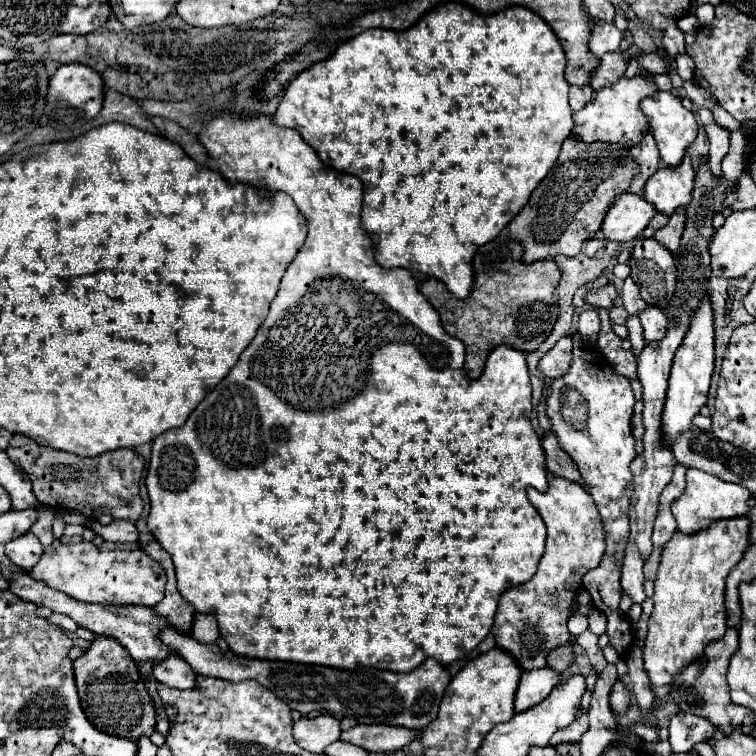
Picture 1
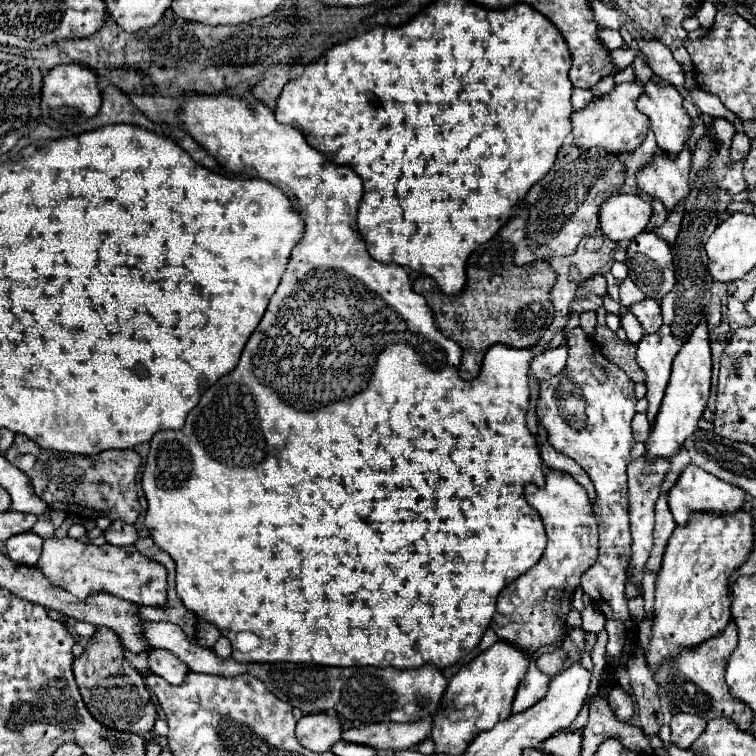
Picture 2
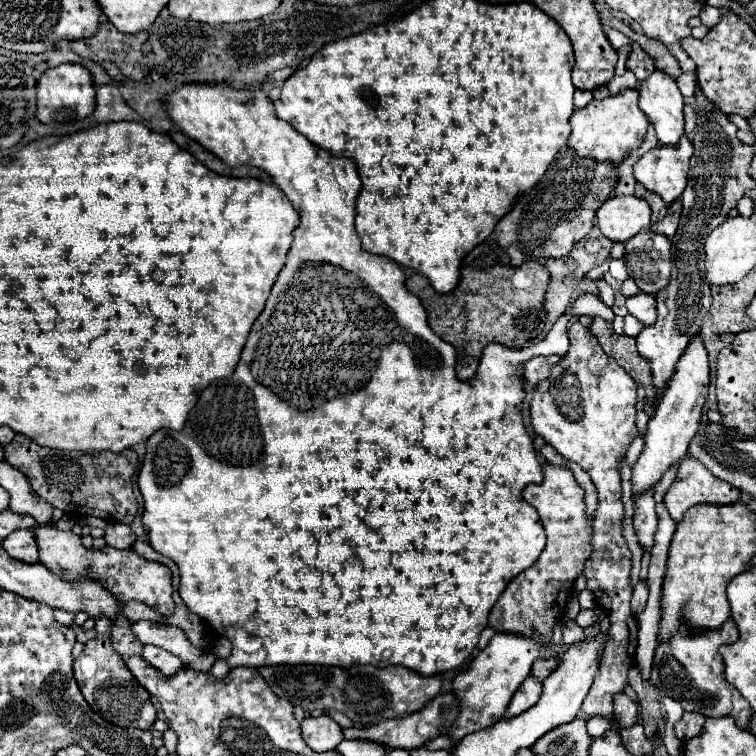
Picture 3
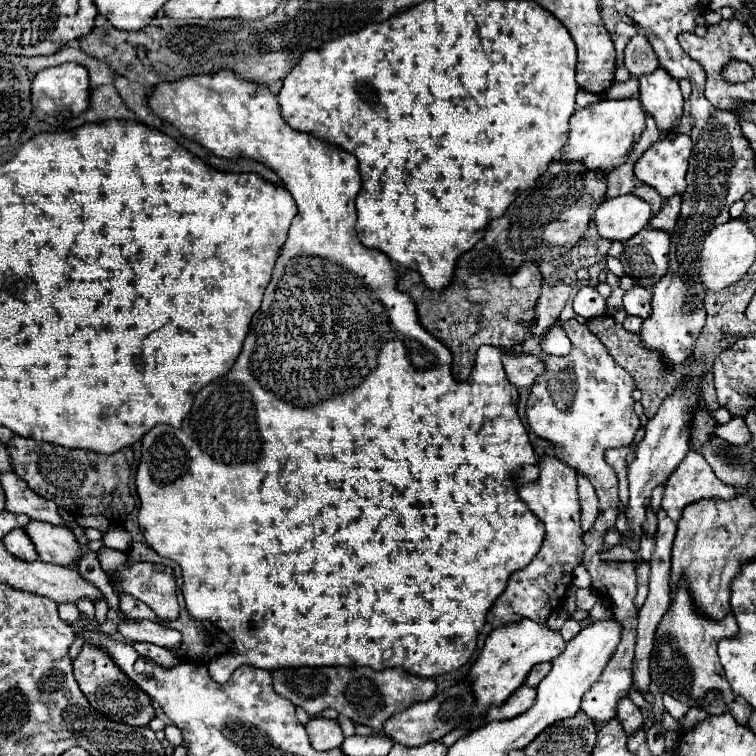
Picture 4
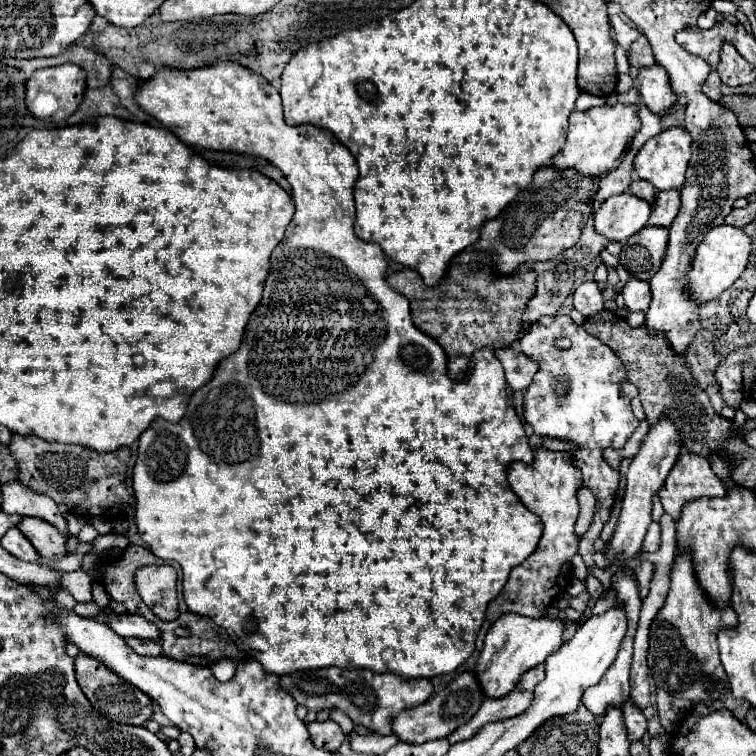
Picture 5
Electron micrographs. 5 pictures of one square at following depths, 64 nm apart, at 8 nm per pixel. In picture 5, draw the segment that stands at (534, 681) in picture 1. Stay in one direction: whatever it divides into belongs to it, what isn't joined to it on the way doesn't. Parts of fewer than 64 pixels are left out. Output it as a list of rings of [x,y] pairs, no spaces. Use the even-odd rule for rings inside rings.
[[[510,692],[502,698],[486,698],[484,704],[480,706],[480,710],[476,712],[476,716],[468,724],[462,724],[456,732],[452,732],[448,736],[448,742],[456,744],[462,740],[468,740],[488,722],[498,722],[498,720],[506,720],[506,718],[522,714],[530,706],[532,698],[534,698],[532,692],[528,692],[528,694],[526,692]]]

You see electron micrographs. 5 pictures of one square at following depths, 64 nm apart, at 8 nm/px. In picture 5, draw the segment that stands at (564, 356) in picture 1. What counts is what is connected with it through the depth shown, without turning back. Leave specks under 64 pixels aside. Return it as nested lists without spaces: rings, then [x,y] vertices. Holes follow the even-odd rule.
[[[502,348],[496,350],[496,358],[502,362],[506,382],[512,390],[526,390],[528,384],[532,384],[532,376],[536,374],[538,364],[532,362],[528,356],[524,356],[516,348]]]

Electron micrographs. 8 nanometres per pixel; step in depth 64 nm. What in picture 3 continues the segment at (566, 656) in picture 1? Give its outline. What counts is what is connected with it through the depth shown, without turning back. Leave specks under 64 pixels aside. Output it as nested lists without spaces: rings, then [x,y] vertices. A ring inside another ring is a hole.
[[[544,658],[544,660],[536,660],[534,662],[534,666],[532,666],[532,678],[536,678],[536,680],[544,680],[554,668],[556,668],[556,664],[558,664],[558,660],[556,658]]]

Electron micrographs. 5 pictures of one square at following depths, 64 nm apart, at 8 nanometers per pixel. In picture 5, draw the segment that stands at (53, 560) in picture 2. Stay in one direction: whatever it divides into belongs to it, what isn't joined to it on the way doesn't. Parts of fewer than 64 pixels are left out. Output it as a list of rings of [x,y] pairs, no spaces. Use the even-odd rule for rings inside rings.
[[[24,516],[16,528],[20,528],[20,532],[32,542],[32,546],[38,550],[38,554],[48,556],[48,558],[64,554],[66,536],[60,534],[52,524],[38,520],[38,518]],[[144,566],[140,572],[136,572],[136,588],[144,604],[160,620],[174,620],[178,617],[176,581],[176,570],[172,566]],[[162,610],[164,616],[170,614],[172,618],[162,618]]]

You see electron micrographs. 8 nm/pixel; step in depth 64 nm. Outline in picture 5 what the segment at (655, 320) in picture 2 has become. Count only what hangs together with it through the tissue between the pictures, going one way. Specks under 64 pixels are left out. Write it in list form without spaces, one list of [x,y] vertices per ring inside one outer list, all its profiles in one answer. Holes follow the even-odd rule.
[[[630,278],[626,282],[626,286],[622,288],[622,296],[624,296],[624,304],[630,308],[630,312],[648,310],[648,304],[650,304],[650,286],[648,286],[646,280]]]

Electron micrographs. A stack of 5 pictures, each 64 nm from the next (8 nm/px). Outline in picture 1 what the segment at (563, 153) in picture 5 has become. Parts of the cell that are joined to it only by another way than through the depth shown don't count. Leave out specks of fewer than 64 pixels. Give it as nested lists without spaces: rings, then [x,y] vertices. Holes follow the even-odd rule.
[[[634,76],[632,80],[620,78],[610,88],[602,88],[594,92],[592,102],[580,110],[574,112],[574,136],[582,142],[606,142],[606,144],[624,144],[626,148],[638,146],[644,136],[648,134],[648,120],[640,110],[640,100],[648,94],[656,92],[656,86],[652,82],[646,82],[640,76]]]

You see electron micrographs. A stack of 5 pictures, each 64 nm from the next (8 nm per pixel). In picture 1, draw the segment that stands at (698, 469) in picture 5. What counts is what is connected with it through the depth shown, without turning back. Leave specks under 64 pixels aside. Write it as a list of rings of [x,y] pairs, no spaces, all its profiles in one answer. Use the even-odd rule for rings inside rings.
[[[688,468],[686,470],[686,488],[684,488],[682,496],[672,502],[672,514],[676,518],[680,532],[694,534],[694,532],[706,528],[708,524],[712,524],[714,520],[746,516],[750,512],[748,498],[750,498],[750,492],[744,486],[724,482],[724,480],[720,480],[708,472],[696,470],[696,468]]]

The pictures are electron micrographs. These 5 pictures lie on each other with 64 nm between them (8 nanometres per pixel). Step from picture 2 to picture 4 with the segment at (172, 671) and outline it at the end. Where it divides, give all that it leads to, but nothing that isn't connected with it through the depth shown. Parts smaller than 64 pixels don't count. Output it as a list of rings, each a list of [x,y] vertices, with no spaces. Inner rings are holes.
[[[134,642],[132,648],[144,656],[144,658],[150,658],[162,666],[172,666],[172,664],[178,664],[178,656],[172,654],[170,650],[162,648],[162,646],[156,646],[156,644],[146,644],[146,642]]]

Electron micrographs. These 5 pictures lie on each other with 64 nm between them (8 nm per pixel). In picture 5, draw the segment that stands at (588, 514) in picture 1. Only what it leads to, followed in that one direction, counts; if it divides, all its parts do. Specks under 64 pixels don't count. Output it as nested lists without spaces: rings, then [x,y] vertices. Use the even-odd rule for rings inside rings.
[[[538,448],[532,464],[512,462],[508,466],[508,482],[522,504],[540,516],[544,524],[544,534],[536,546],[536,550],[518,564],[502,592],[488,604],[486,618],[496,622],[504,612],[514,612],[522,616],[540,618],[542,606],[562,594],[570,582],[570,562],[578,552],[578,536],[574,536],[574,522],[578,518],[578,498],[576,492],[582,486],[582,472],[574,464],[574,456],[570,452],[552,452],[546,448]]]

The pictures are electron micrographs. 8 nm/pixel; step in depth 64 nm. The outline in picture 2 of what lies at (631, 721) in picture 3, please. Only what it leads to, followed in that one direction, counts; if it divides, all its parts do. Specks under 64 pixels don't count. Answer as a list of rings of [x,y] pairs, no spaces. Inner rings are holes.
[[[614,686],[608,694],[608,704],[610,710],[616,714],[616,718],[620,722],[630,722],[630,718],[634,716],[634,700],[628,692],[624,692],[620,686]]]

